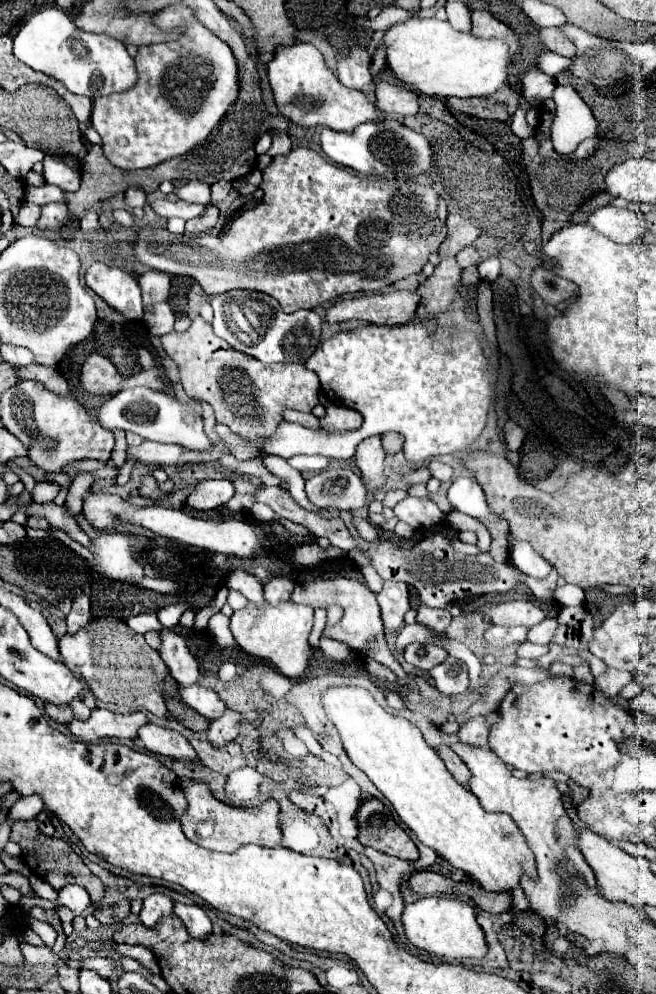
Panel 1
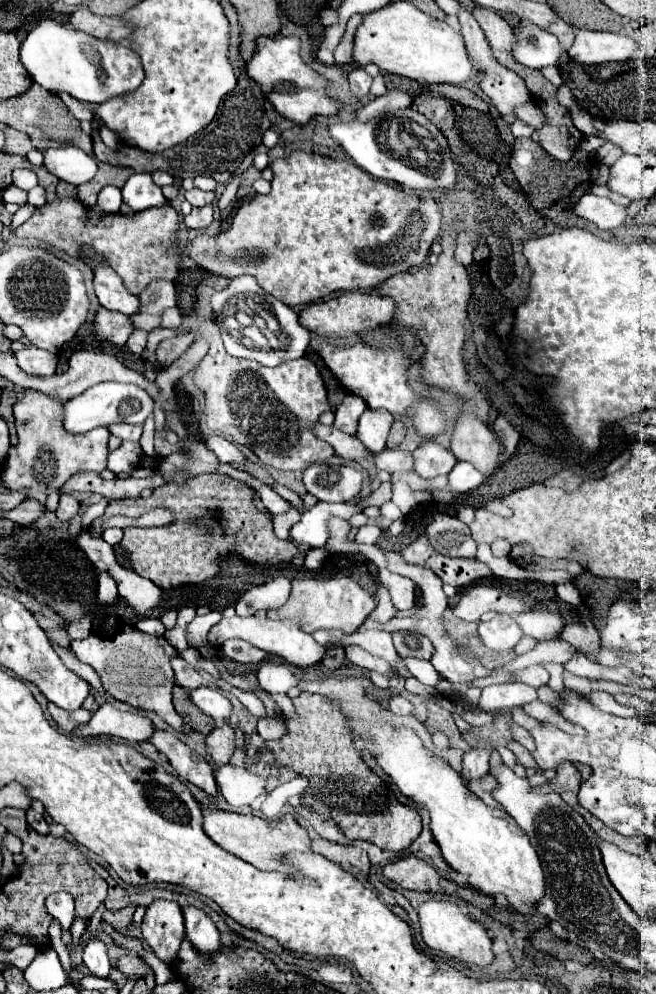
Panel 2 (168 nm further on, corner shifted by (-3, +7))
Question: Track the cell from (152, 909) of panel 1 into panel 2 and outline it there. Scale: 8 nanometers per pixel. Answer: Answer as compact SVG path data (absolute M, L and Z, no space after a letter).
M164 899L148 905L142 921L142 935L158 959L166 964L172 963L184 939L184 917L180 905Z

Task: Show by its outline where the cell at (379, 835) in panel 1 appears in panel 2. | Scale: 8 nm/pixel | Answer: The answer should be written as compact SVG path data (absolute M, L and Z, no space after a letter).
M300 693L292 703L294 703L300 717L298 719L284 719L288 733L278 741L266 741L266 745L276 755L276 761L280 765L290 767L296 773L310 777L310 787L306 789L302 803L306 807L314 809L316 813L334 819L344 829L344 835L348 839L364 839L364 841L370 841L370 843L374 843L382 849L388 849L388 851L408 849L412 845L412 841L422 831L420 815L418 815L418 811L398 803L398 799L388 789L388 785L378 775L374 775L366 767L366 763L360 759L360 753L356 751L356 747L352 743L354 735L346 723L346 717L340 713L338 705L328 701L326 697L310 695L310 693Z

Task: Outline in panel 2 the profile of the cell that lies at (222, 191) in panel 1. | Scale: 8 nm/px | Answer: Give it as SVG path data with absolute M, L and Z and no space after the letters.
M190 189L184 193L184 199L192 205L192 207L204 207L208 203L216 201L216 191L200 191L200 189Z

